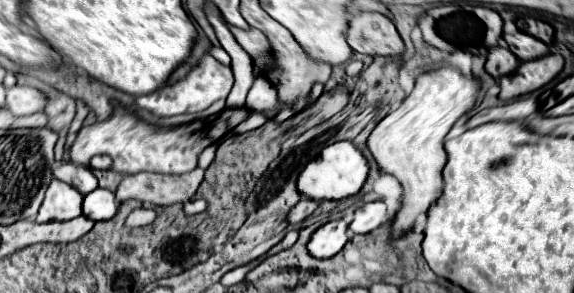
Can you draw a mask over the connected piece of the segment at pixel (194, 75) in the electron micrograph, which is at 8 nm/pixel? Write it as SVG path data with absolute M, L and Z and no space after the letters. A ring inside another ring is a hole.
M202 55L200 63L186 77L182 77L174 85L160 87L160 91L136 97L136 105L158 117L170 117L170 115L178 115L178 113L200 113L200 111L208 109L214 101L228 97L232 85L234 85L232 69L222 65L220 61L214 61L210 55Z

